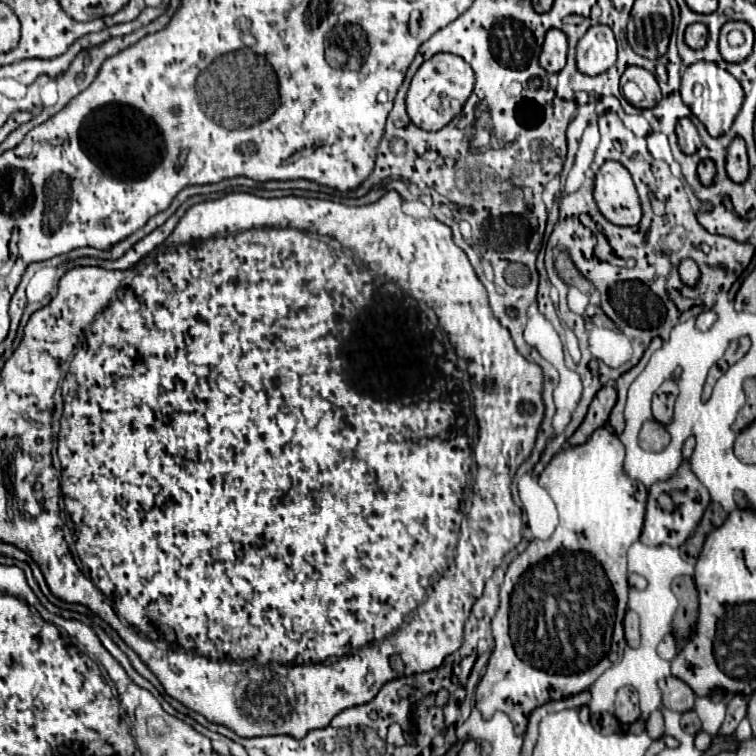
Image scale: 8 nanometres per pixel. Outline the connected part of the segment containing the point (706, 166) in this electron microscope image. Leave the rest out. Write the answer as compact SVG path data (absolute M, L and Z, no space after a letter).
M709 158L703 160L697 167L697 173L699 180L701 180L703 184L711 184L713 178L715 178L715 164L713 164L713 160L709 160Z

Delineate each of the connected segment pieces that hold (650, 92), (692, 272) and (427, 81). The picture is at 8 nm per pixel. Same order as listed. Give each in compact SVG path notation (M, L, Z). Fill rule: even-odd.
M629 66L621 76L621 86L625 86L627 82L635 82L645 94L645 100L639 102L639 108L653 108L661 100L661 88L657 84L657 78L645 68Z
M683 260L683 262L679 264L679 274L681 274L683 284L687 284L687 286L691 286L691 288L695 288L697 282L699 282L699 278L701 278L699 266L697 266L693 260Z
M437 54L421 64L409 86L409 118L423 130L441 130L447 126L463 108L469 94L473 92L473 70L465 60L455 54Z

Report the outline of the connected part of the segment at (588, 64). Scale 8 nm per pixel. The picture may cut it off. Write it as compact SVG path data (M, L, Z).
M597 24L587 30L587 34L577 44L577 68L595 76L609 70L617 60L617 42L609 26Z

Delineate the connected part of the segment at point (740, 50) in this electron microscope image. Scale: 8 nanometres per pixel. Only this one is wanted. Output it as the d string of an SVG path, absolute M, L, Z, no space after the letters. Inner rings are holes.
M727 22L723 28L721 28L721 38L719 38L719 52L723 56L725 62L743 62L753 50L753 28L747 24L747 22ZM731 30L741 30L745 32L745 42L737 48L729 46L727 42L727 32Z

